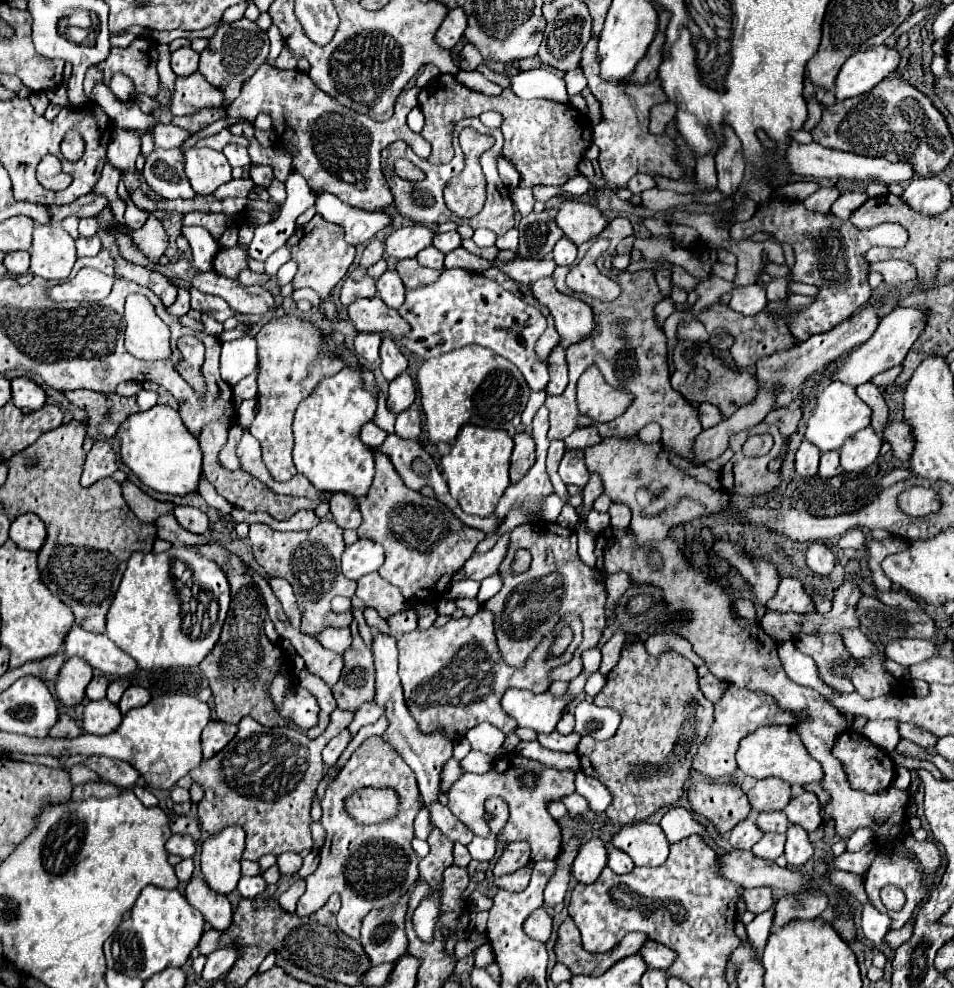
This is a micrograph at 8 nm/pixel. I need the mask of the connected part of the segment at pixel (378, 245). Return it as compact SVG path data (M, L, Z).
M371 240L371 242L365 246L363 254L361 254L361 266L367 268L367 266L375 264L381 256L383 256L383 242L381 242L381 240Z

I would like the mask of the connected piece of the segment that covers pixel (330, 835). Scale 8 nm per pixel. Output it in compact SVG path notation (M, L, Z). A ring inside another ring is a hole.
M371 736L363 740L363 744L351 754L345 768L339 772L337 780L327 788L325 798L321 802L323 816L321 824L327 830L325 844L321 848L321 864L319 868L305 878L305 894L297 902L297 914L309 916L319 910L321 904L329 900L331 894L341 896L339 910L339 928L347 936L358 939L363 917L373 908L383 908L387 904L399 902L401 896L409 892L409 888L417 882L417 854L411 848L413 840L413 818L419 812L419 788L413 770L405 764L405 760L389 746L379 740L379 736ZM367 782L379 782L373 788L391 788L399 796L397 814L379 824L357 824L345 808L345 800L365 786Z

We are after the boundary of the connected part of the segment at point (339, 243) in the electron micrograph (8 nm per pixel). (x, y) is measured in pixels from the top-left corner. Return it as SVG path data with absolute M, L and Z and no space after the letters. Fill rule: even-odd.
M319 214L307 224L301 226L295 236L291 236L291 240L287 242L287 248L291 250L293 260L299 264L299 272L293 278L293 288L313 288L321 298L327 298L329 292L335 288L335 284L347 274L347 268L351 266L353 258L355 258L355 248L349 246L343 240L345 232L341 226L337 224L329 224L327 220L323 220Z

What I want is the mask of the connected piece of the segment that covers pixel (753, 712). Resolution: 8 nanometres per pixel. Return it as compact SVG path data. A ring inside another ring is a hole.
M729 682L725 694L721 700L715 702L715 720L709 728L709 734L705 740L699 744L699 750L693 758L693 768L701 772L707 778L721 778L721 776L731 776L737 770L735 764L735 752L739 748L739 742L755 732L761 726L769 724L787 724L787 726L797 726L799 724L799 714L783 710L769 694L765 692L753 692L749 688L739 688Z

